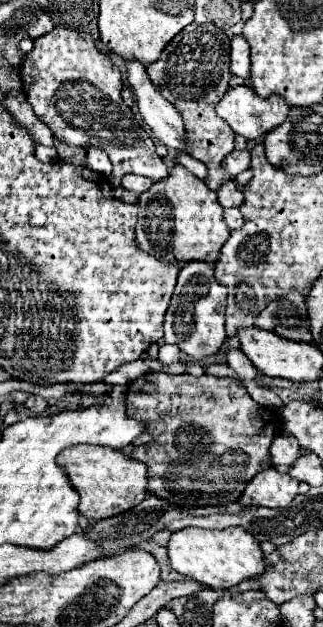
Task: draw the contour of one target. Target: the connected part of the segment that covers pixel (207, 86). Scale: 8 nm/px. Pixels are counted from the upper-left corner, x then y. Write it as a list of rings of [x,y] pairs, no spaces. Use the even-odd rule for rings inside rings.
[[[191,23],[187,25],[173,41],[167,45],[161,61],[155,61],[147,67],[147,75],[151,83],[161,91],[161,95],[175,105],[185,121],[185,129],[189,133],[189,155],[203,161],[209,167],[207,187],[217,191],[223,183],[233,181],[233,175],[227,175],[221,167],[221,161],[233,151],[233,129],[217,117],[215,105],[223,99],[229,89],[231,69],[229,69],[229,45],[231,39],[223,29],[213,23]]]

